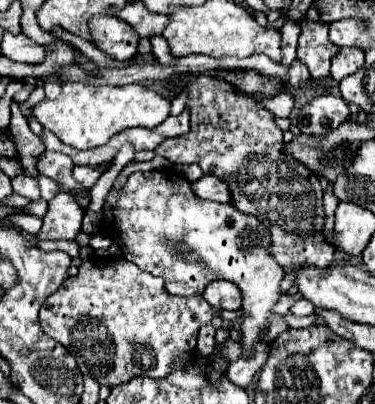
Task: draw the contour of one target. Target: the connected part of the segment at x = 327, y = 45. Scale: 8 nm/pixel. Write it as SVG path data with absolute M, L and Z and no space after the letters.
M302 22L298 40L298 60L308 66L312 80L330 76L330 60L338 54L338 46L328 38L328 24Z

